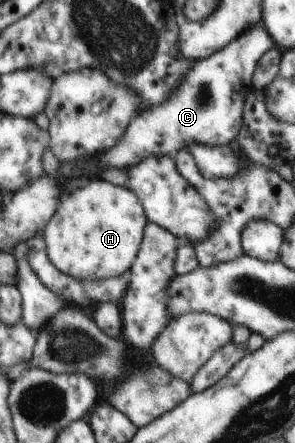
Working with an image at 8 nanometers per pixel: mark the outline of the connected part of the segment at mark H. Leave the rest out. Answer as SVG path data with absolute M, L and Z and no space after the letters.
M94 177L75 193L61 197L42 237L49 261L60 272L79 280L116 278L127 275L134 264L148 223L131 190Z

